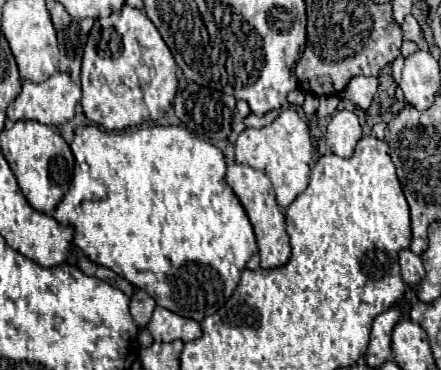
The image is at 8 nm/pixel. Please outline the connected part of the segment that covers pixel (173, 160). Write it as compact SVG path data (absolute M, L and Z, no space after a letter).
M85 126L83 132L75 130L75 138L71 142L71 152L75 156L73 182L71 182L69 192L63 196L63 200L55 208L53 218L61 226L73 228L73 232L75 232L73 244L77 248L81 248L91 262L113 270L115 274L123 276L125 280L129 280L137 288L151 290L151 298L159 306L179 314L179 316L201 322L205 316L215 314L231 298L235 286L239 284L241 270L245 268L247 260L257 252L257 242L255 242L251 222L249 222L243 206L239 204L239 200L235 198L233 190L229 188L229 184L225 180L225 156L223 156L223 152L219 148L215 148L213 144L209 144L209 142L197 138L195 134L187 132L181 126L145 126L145 128L135 128L135 130L129 130L129 132L105 132L97 126Z

